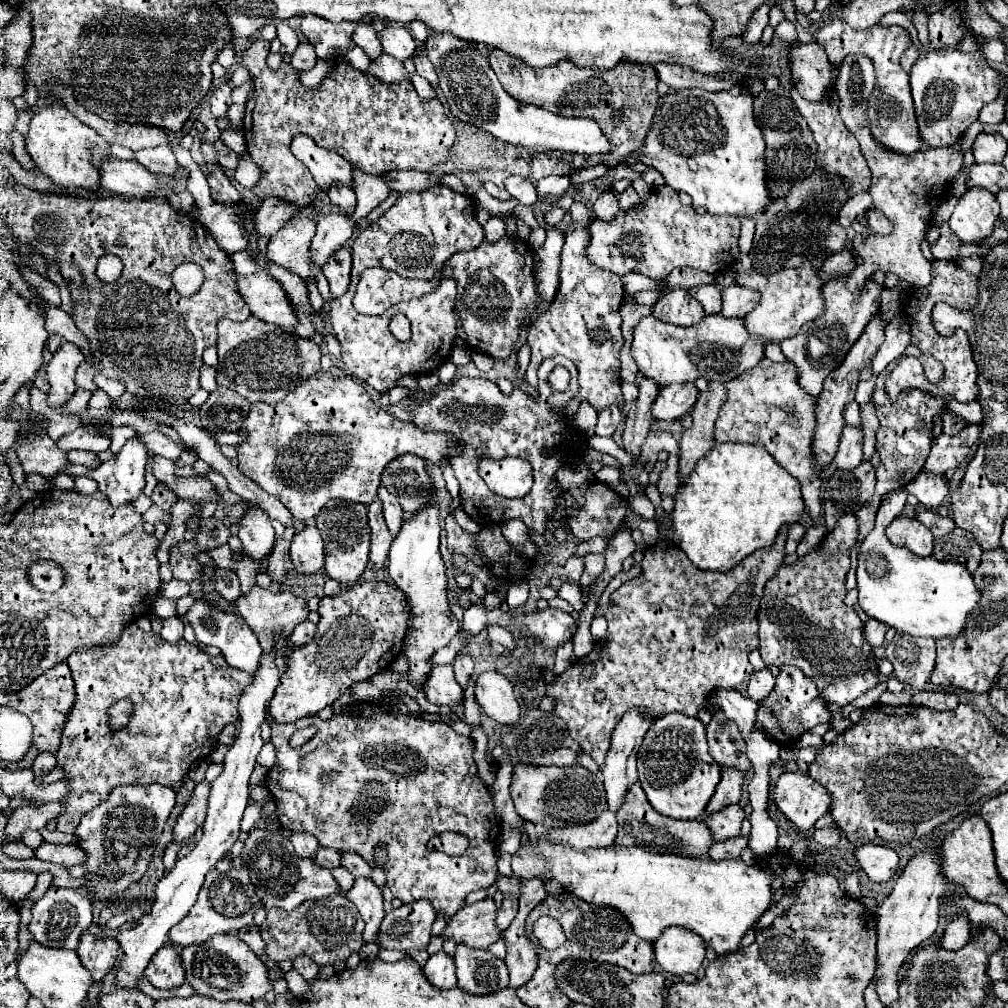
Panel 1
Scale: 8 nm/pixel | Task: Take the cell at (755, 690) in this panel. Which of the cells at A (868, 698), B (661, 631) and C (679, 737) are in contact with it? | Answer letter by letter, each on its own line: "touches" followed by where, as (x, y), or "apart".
A: apart
B: touches (749, 678)
C: apart

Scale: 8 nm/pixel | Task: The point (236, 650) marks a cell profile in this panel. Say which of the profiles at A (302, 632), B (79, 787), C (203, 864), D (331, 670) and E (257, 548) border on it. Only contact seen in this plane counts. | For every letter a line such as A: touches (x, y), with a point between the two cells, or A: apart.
A: apart
B: touches (234, 666)
C: touches (259, 662)
D: apart
E: apart

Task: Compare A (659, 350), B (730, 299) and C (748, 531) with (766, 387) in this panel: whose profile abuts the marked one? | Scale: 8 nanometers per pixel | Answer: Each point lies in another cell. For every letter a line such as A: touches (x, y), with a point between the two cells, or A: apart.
A: touches (748, 369)
B: apart
C: touches (776, 462)

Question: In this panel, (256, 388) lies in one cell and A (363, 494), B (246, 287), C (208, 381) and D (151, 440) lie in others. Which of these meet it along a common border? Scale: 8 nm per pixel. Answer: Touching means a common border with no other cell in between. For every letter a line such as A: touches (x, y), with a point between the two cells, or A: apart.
A: touches (287, 394)
B: touches (271, 323)
C: touches (216, 375)
D: apart

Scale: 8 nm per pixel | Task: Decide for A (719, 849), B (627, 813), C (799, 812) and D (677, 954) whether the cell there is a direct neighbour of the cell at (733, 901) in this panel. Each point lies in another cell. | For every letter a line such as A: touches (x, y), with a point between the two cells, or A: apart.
A: touches (722, 859)
B: touches (658, 853)
C: apart
D: touches (686, 928)

